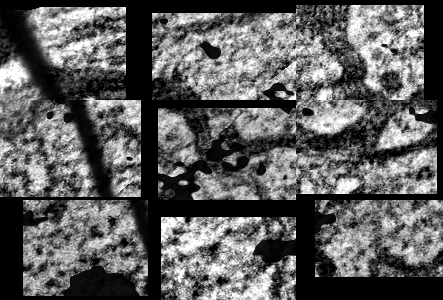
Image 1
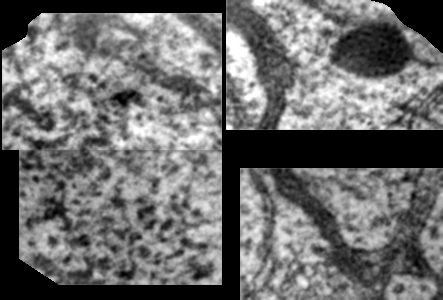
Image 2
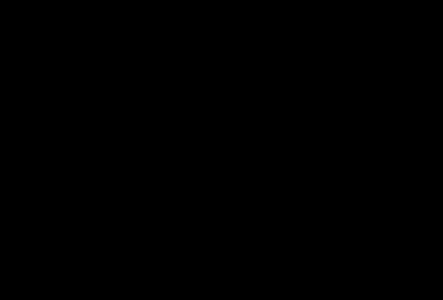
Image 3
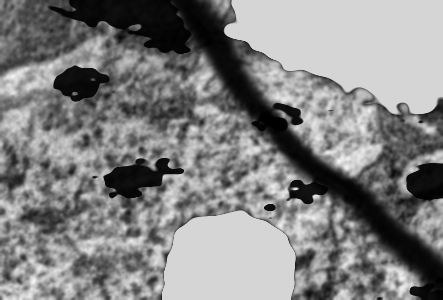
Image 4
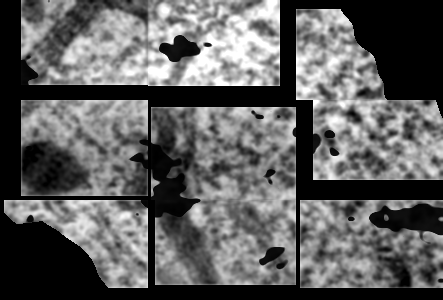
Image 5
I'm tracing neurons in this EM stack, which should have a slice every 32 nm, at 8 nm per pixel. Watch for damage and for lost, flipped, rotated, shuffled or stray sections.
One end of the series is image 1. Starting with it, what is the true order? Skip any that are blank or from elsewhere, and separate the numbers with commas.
1, 4, 5, 2

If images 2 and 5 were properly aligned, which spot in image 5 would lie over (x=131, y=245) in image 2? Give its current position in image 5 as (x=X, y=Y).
(x=329, y=99)

